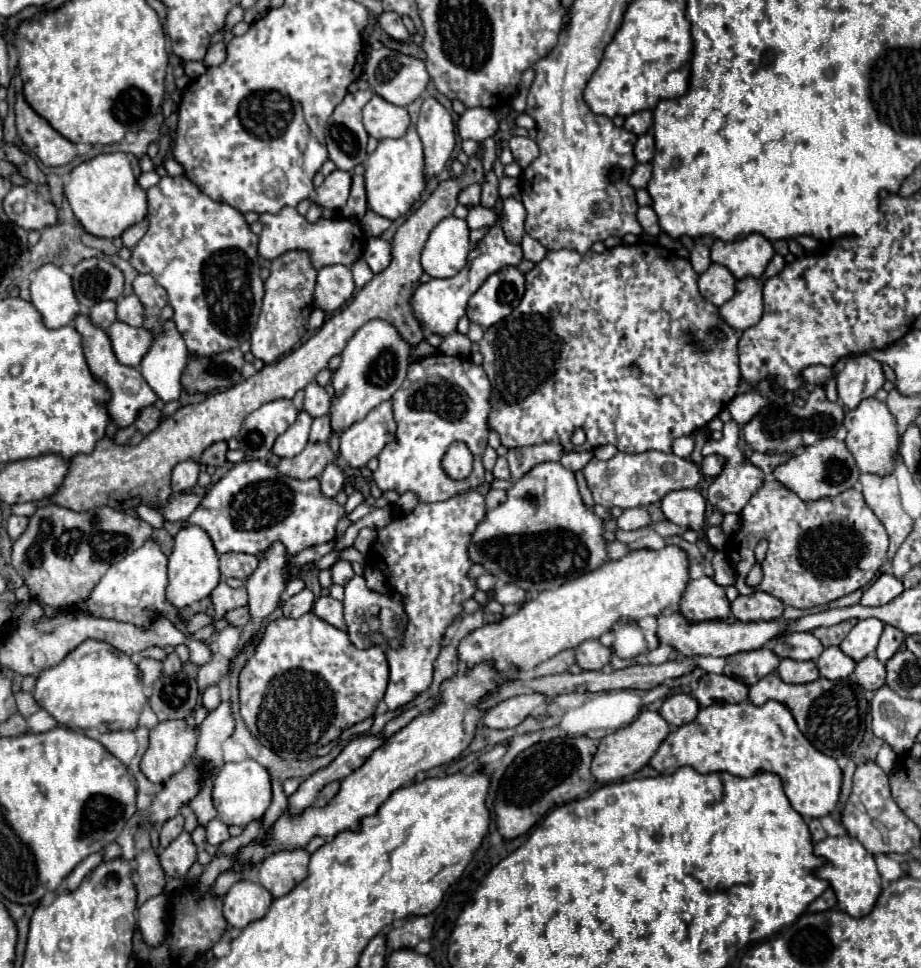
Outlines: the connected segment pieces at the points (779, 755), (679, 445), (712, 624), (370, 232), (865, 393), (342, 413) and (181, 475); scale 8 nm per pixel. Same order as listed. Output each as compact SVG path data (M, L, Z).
M768 701L762 707L744 703L714 703L700 709L694 723L672 731L660 745L650 765L662 775L670 775L680 767L692 767L698 773L728 771L738 777L758 773L774 773L784 785L784 793L796 813L804 819L820 819L832 815L838 805L842 771L836 759L820 753L800 733L792 713L778 701Z
M692 433L692 435L684 435L684 437L678 437L678 439L674 441L672 451L674 451L678 457L688 459L690 453L692 453L692 449L694 449L694 437L696 437L696 433Z
M680 613L660 615L660 617L656 617L656 621L658 621L660 643L666 643L666 645L674 647L676 651L684 653L686 657L692 657L692 655L720 655L720 657L728 657L728 655L734 655L734 653L740 653L740 651L760 649L770 639L782 635L784 633L784 625L786 625L786 623L778 623L778 621L742 623L742 621L736 621L734 617L730 617L728 621L704 621L704 623L690 625L688 621L684 621L684 617L680 617Z
M370 209L360 219L360 225L362 225L362 229L367 237L380 237L390 227L390 223L392 221L384 219L384 217L376 217L376 213L372 213Z
M850 357L846 361L846 367L836 375L836 387L838 397L848 409L856 409L860 401L874 397L878 389L884 385L884 373L882 365L868 357Z
M368 321L354 333L346 349L342 351L342 363L332 377L334 399L330 403L330 423L334 433L340 435L352 423L362 421L376 405L392 399L406 377L408 355L410 345L386 321Z
M184 461L178 463L172 471L172 491L174 493L188 493L198 483L198 463L196 461Z

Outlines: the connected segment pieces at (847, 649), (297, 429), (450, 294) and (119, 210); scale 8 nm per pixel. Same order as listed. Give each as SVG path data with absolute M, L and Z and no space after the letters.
M864 619L858 621L852 631L846 635L846 639L840 643L840 649L854 659L856 663L868 655L874 655L876 645L880 641L882 635L882 627L884 623L878 619Z
M300 411L296 423L276 439L272 453L278 457L296 457L308 443L310 425L312 425L312 417L308 417L308 413L304 413L304 411Z
M494 225L488 231L488 235L478 243L478 247L468 253L468 263L466 263L466 267L462 271L458 271L454 277L448 277L448 279L430 279L428 283L420 285L414 291L412 307L414 307L416 319L428 331L432 331L436 335L442 335L442 337L456 331L456 325L458 325L460 317L464 317L464 313L466 313L468 299L478 291L478 287L486 281L486 277L500 271L502 267L518 265L520 261L522 261L522 249L518 245L508 243L506 237L504 237L502 227Z
M104 153L88 163L78 165L70 173L68 185L64 185L64 197L74 211L74 217L82 229L94 237L114 239L120 237L130 225L140 223L146 217L148 201L146 191L138 185L140 165L130 153Z

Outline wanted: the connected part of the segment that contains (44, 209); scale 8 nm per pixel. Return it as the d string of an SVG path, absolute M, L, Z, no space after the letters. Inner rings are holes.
M12 187L4 197L4 211L14 225L24 227L26 231L40 231L58 223L58 211L52 201L38 191L30 191L28 187Z

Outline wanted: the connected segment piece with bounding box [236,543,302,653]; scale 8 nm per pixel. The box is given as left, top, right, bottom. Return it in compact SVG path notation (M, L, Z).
M274 543L268 551L264 551L264 557L260 559L258 569L256 569L256 571L250 575L250 579L246 581L248 607L250 607L252 619L250 619L250 623L244 627L244 631L242 631L242 635L240 635L240 643L238 643L238 647L236 647L236 653L240 653L240 651L246 647L248 639L250 639L254 633L258 633L262 621L278 607L278 601L280 601L280 597L282 597L288 581L296 579L296 577L300 575L300 571L302 571L300 567L296 567L296 565L290 563L290 555L288 555L288 551L286 551L286 547L284 547L282 543Z

